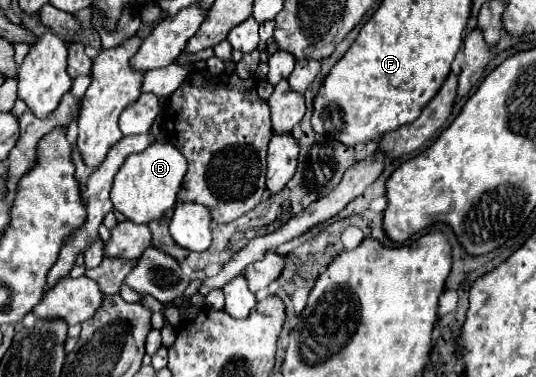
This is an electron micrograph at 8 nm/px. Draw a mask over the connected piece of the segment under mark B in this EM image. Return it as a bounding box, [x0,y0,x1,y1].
[110,141,186,223]

